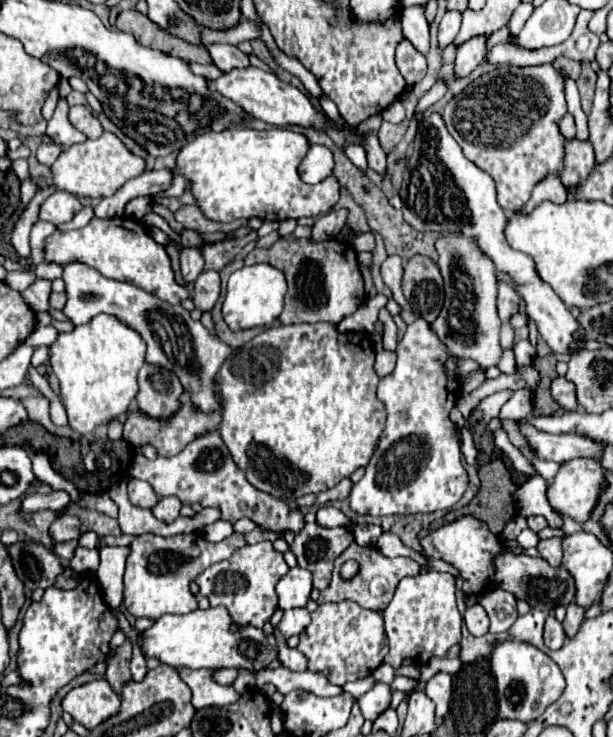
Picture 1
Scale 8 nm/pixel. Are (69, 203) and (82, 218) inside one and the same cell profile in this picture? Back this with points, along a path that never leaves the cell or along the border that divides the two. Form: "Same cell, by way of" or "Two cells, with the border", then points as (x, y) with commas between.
Two cells, with the border (58, 227), (61, 224), (64, 224), (65, 222), (72, 220), (84, 207)

